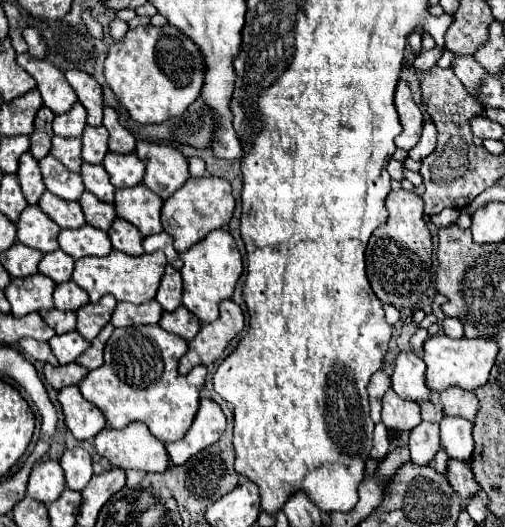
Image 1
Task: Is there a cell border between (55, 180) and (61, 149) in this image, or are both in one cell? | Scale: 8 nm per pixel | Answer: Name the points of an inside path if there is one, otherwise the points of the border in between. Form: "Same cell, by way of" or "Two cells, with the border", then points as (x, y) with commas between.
Two cells, with the border (50, 154), (56, 157), (58, 161), (61, 161), (70, 171), (73, 171), (77, 174), (81, 174)

